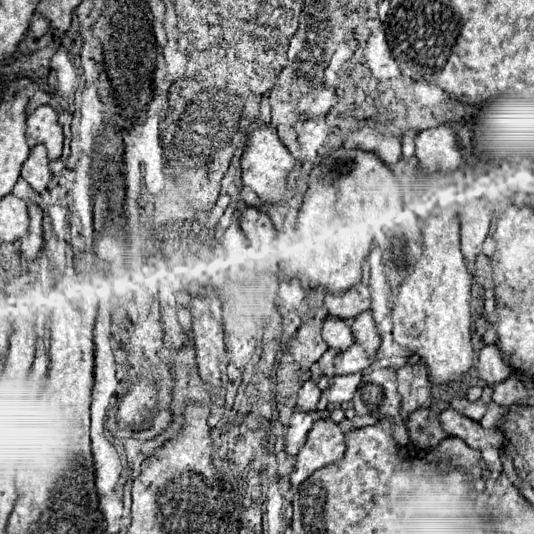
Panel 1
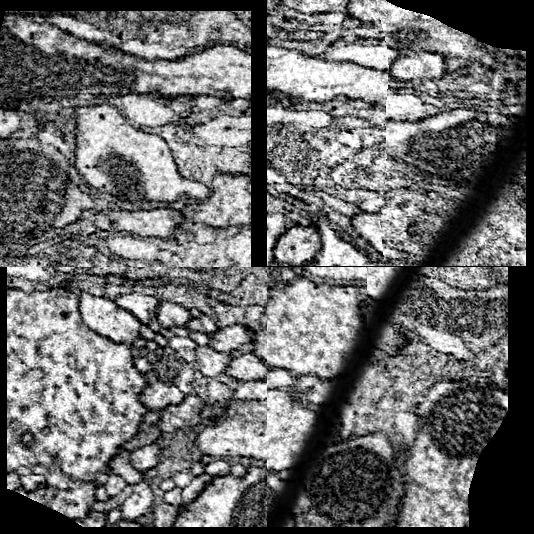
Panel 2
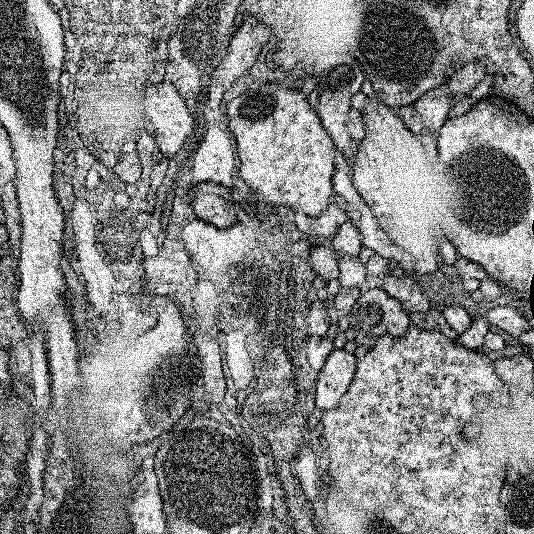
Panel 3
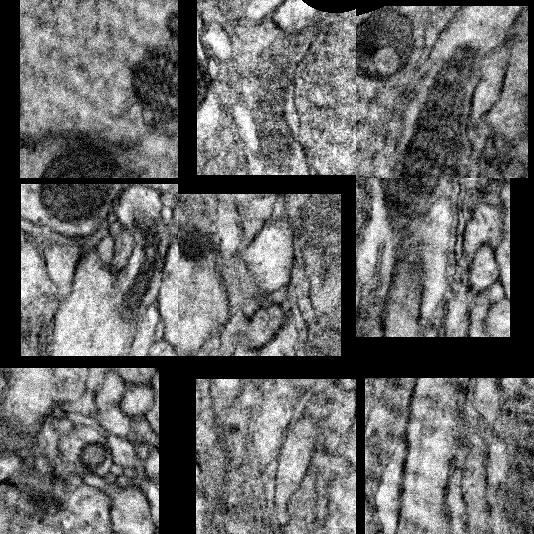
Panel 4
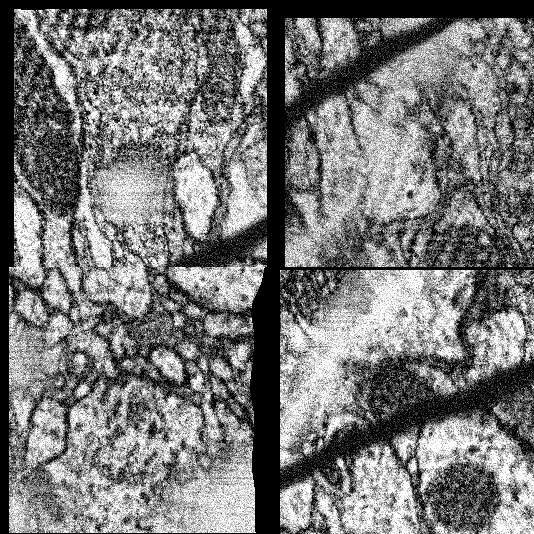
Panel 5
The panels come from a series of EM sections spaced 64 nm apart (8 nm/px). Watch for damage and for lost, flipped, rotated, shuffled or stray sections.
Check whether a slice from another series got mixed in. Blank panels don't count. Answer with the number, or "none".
none

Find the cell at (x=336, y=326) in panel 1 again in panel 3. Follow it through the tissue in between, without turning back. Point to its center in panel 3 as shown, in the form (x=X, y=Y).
(x=323, y=260)

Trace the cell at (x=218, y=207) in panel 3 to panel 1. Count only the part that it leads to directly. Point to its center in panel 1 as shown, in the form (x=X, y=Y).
(x=257, y=229)

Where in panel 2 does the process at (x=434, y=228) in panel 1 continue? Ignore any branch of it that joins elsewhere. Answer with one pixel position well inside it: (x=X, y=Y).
(x=269, y=432)

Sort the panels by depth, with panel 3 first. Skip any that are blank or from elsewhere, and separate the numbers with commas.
3, 2, 5, 4, 1

